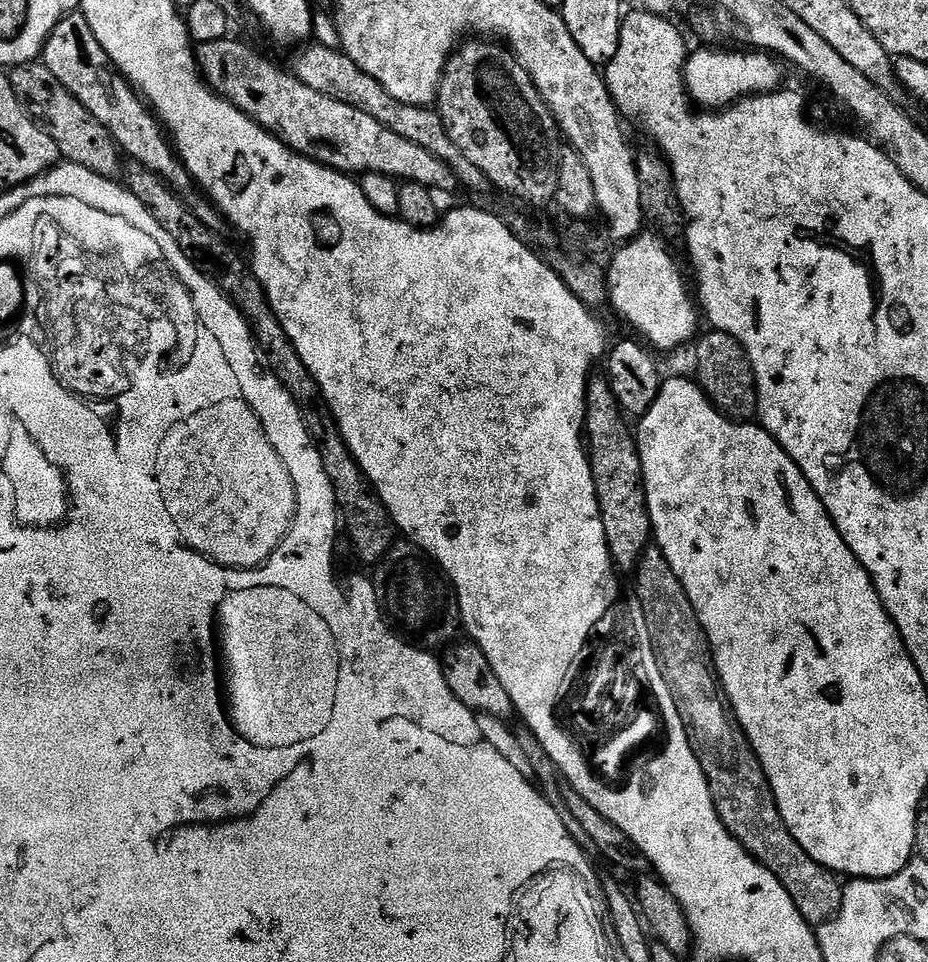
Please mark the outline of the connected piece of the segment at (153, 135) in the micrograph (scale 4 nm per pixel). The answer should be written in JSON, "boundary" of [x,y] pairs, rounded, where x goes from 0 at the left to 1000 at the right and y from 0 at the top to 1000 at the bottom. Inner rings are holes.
{"boundary":[[[83,10],[69,17],[58,27],[45,55],[45,65],[71,89],[110,131],[119,138],[135,163],[161,175],[170,181],[191,201],[199,202],[209,195],[205,180],[198,175],[189,153],[167,116],[155,107],[154,100],[138,86],[138,82],[121,68],[121,61],[110,52],[110,44],[101,40],[97,23],[93,23],[89,11]]]}

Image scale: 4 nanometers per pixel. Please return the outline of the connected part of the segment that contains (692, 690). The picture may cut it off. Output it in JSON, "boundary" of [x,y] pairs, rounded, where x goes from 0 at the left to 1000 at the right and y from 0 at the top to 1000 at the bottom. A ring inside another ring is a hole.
{"boundary":[[[706,568],[695,570],[684,588],[684,599],[683,619],[694,635],[702,681],[709,688],[709,696],[731,734],[741,770],[761,805],[769,838],[782,863],[847,921],[851,933],[856,933],[856,942],[860,942],[871,960],[892,959],[905,947],[909,932],[906,916],[902,907],[877,896],[877,892],[860,879],[847,854],[843,854],[830,813],[776,711],[763,661],[756,647],[752,647],[752,638],[735,605],[731,605],[726,593],[722,593],[718,576]]]}

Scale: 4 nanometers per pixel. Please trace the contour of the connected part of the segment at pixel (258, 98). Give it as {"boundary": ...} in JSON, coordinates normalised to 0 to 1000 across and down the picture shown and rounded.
{"boundary":[[[250,41],[214,47],[217,79],[230,96],[261,114],[321,160],[372,181],[411,179],[428,188],[453,191],[471,201],[487,200],[494,195],[485,172],[463,160],[463,156],[455,156],[450,148],[442,148],[442,143],[425,139],[425,135],[412,131],[407,123],[399,123],[399,119],[390,119],[390,114],[381,114],[381,110],[373,110],[373,106],[364,106],[364,102],[356,102],[356,98],[334,94],[334,89],[320,83],[314,74],[306,72],[305,75],[295,63],[288,62],[269,47]]]}

